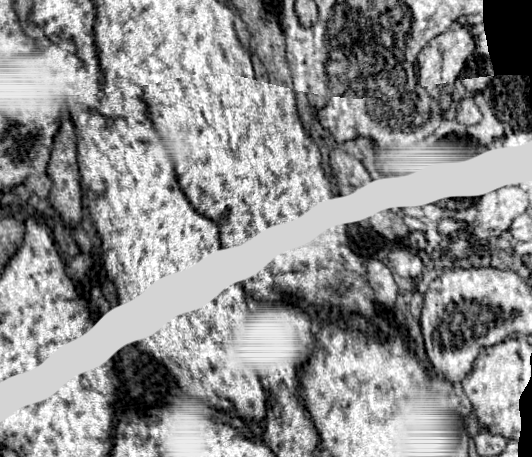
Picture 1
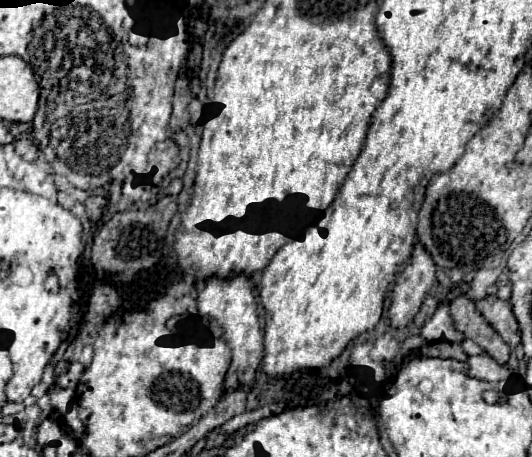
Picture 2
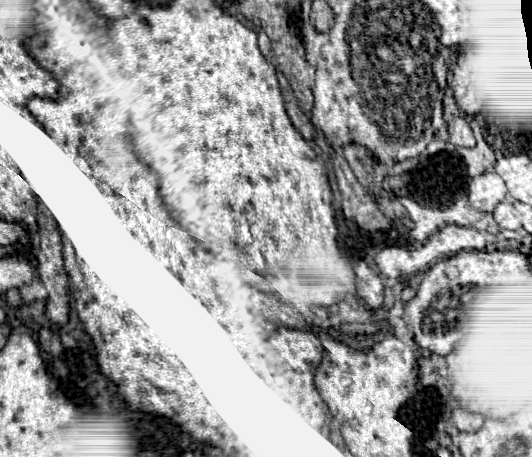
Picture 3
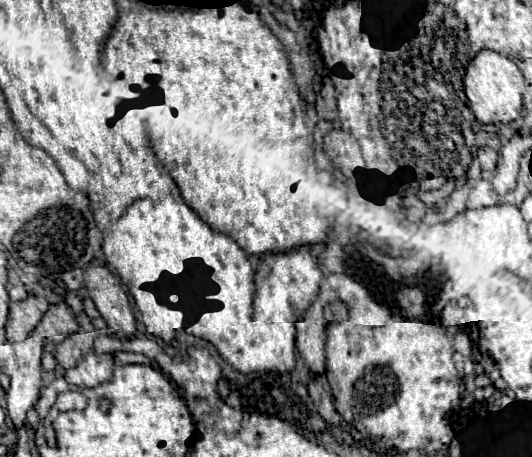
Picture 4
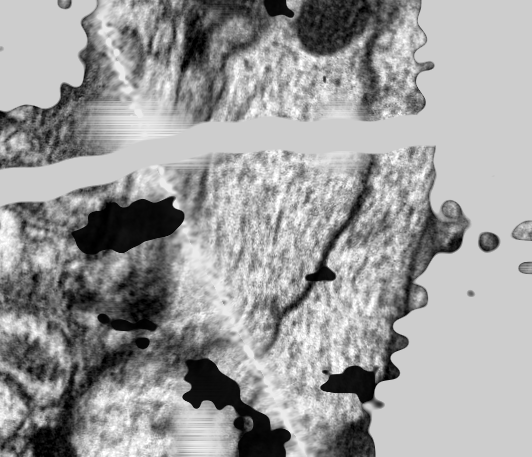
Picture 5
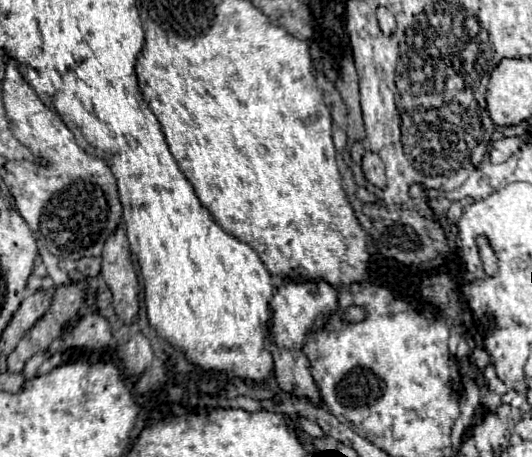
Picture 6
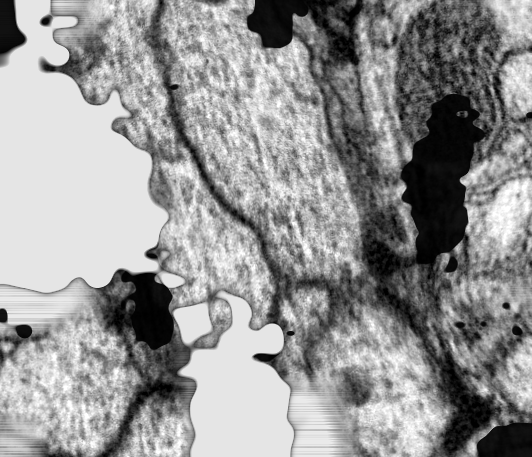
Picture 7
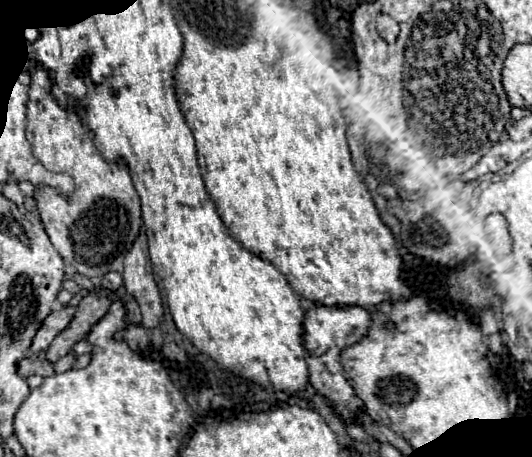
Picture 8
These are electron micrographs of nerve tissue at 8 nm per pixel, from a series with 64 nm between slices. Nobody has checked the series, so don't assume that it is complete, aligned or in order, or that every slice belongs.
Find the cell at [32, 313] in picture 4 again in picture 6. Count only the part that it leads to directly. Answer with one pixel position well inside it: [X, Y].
[34, 307]

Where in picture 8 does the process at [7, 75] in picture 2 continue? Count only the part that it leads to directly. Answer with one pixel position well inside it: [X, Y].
[528, 76]

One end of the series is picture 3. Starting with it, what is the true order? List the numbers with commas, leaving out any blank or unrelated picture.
3, 1, 5, 7, 8, 6, 2, 4

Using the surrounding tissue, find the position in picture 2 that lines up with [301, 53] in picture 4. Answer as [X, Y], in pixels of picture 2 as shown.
[209, 60]

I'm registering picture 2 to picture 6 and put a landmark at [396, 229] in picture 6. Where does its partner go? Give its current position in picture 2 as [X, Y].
[140, 229]

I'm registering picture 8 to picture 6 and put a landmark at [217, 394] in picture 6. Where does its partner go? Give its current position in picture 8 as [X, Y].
[258, 399]

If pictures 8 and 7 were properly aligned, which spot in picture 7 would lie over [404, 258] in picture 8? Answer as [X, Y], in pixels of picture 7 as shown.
[365, 239]

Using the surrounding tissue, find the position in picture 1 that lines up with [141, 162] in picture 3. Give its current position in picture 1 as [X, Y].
[159, 133]

